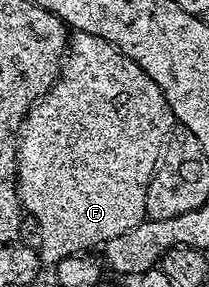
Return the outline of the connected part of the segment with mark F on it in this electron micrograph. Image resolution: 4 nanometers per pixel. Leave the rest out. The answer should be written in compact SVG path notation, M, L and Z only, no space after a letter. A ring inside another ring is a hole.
M78 30L71 35L64 65L60 67L60 76L57 78L55 86L32 107L32 111L24 118L24 123L20 126L18 149L16 151L16 177L18 179L20 201L23 209L29 215L32 213L36 217L37 224L40 225L38 253L45 263L55 264L67 258L87 255L89 252L92 252L95 246L96 249L103 247L105 242L114 240L114 236L122 236L134 229L140 222L145 221L146 192L149 184L152 183L153 176L156 175L156 168L162 157L164 144L172 132L173 125L172 110L168 106L166 96L158 88L158 84L154 84L154 80L150 80L150 76L146 76L146 72L142 72L142 68L138 68L138 64L134 64L134 60L127 58L114 44L110 44L90 32ZM48 134L100 134L98 136L100 140L96 140L98 146L96 146L94 152L84 152L82 154L82 150L80 152L74 150L68 156L68 152L64 154L64 152L56 152L56 150L46 150Z

